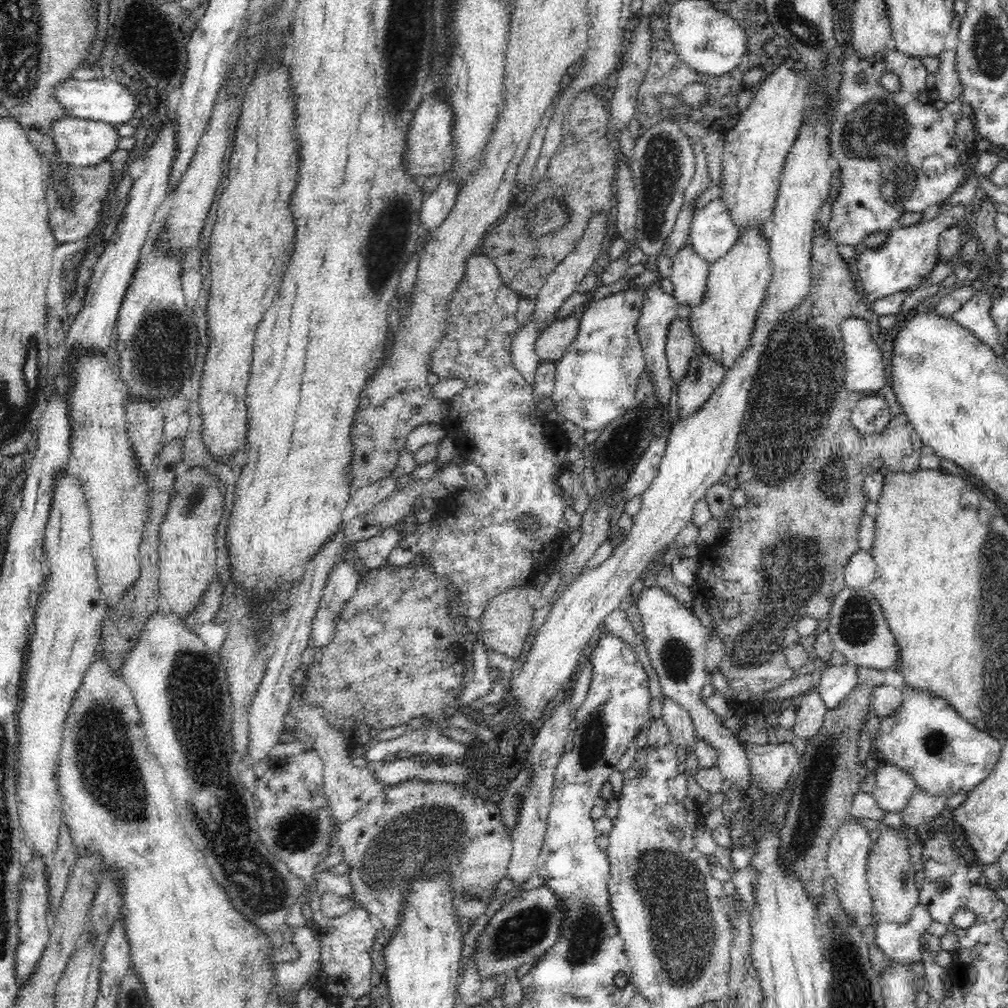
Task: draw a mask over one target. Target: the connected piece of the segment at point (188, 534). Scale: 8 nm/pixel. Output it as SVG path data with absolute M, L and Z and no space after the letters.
M203 466L188 468L182 476L174 480L174 494L168 506L168 512L162 520L160 530L158 530L158 554L159 554L159 597L166 598L170 612L177 618L184 618L196 610L196 604L206 593L208 586L218 572L216 561L215 540L216 531L222 520L225 508L225 493L222 489L219 478L208 472Z

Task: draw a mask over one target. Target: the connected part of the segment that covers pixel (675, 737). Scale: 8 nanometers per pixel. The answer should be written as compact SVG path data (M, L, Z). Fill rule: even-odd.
M664 697L661 705L662 719L669 730L671 742L685 750L693 750L697 740L690 713L670 697Z

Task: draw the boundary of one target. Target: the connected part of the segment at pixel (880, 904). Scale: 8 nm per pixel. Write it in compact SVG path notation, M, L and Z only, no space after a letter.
M885 824L880 825L878 830L881 831L880 838L872 844L866 860L866 874L875 911L883 921L906 924L911 920L913 909L919 904L915 868L909 854L913 838L899 828L888 827Z

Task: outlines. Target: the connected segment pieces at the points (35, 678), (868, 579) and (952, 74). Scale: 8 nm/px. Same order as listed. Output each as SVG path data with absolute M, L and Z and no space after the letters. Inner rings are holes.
M62 471L55 476L50 514L46 523L43 540L43 568L46 571L42 588L38 592L35 610L35 628L30 637L30 655L25 680L22 685L22 704L18 712L18 752L17 786L20 801L19 821L26 840L35 856L49 858L58 847L60 824L63 811L59 794L59 756L62 744L62 731L72 699L82 684L83 676L93 661L100 643L102 620L108 606L102 600L101 587L96 575L94 555L92 555L90 532L90 509L82 490L82 483L76 473Z
M858 549L848 560L843 579L851 589L864 589L874 580L877 570L871 551Z
M946 49L938 54L940 68L935 72L935 87L933 92L938 95L939 100L944 100L947 104L960 99L963 95L963 84L959 79L956 64L956 51Z

